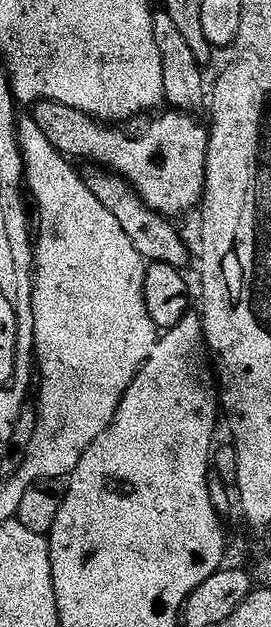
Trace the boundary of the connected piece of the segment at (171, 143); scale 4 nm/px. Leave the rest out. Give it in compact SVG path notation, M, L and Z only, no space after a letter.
M42 100L35 105L34 117L46 138L65 158L77 158L88 160L93 165L99 166L118 176L124 177L134 187L136 193L148 203L155 212L162 213L169 218L177 218L183 212L191 208L199 209L204 198L204 183L206 182L206 162L208 161L208 134L209 129L204 128L196 121L195 115L187 112L167 110L157 120L152 120L140 133L135 136L127 132L127 127L113 126L108 122L95 120L93 116L87 116L82 110L71 108L65 104L59 104L53 100Z

